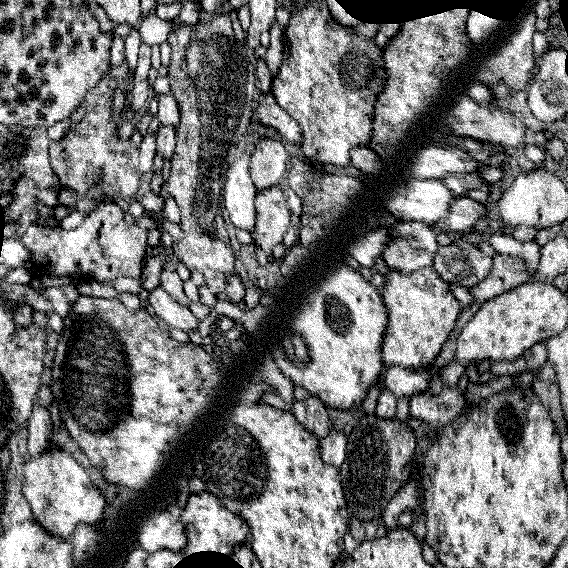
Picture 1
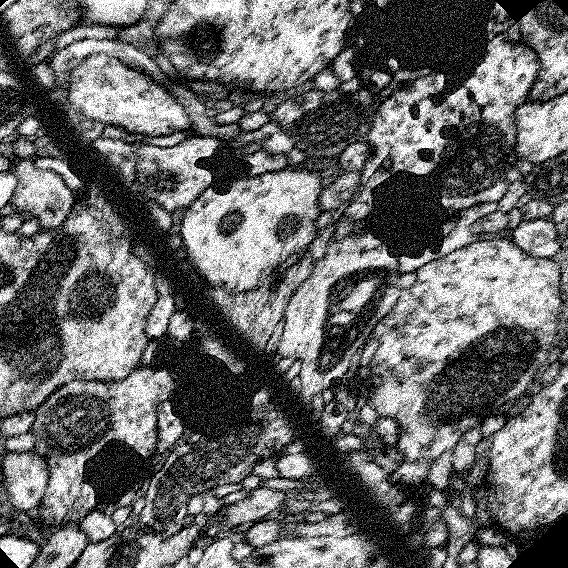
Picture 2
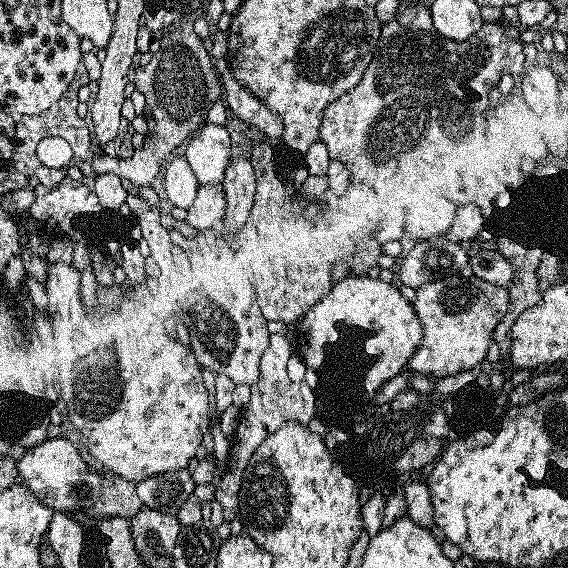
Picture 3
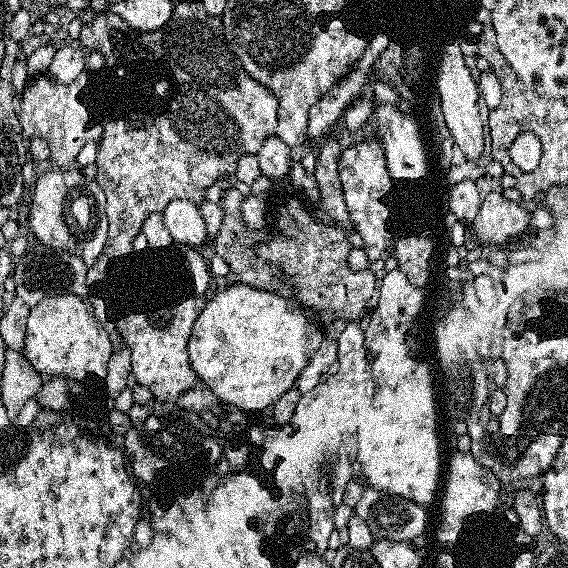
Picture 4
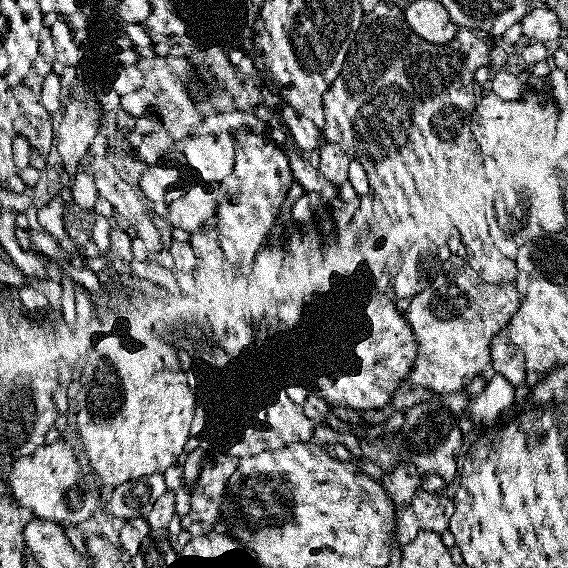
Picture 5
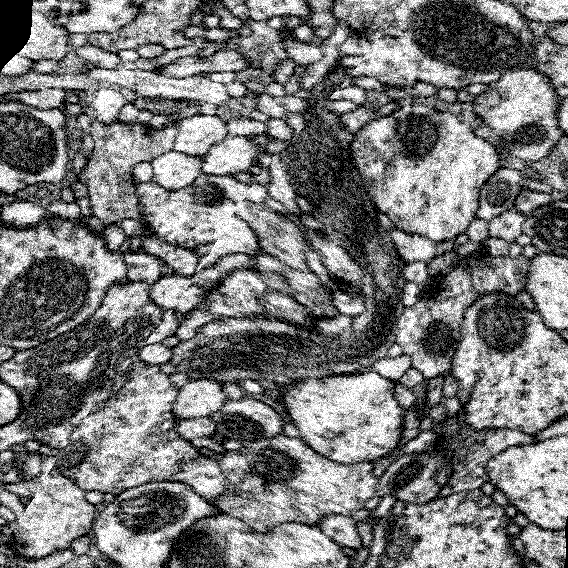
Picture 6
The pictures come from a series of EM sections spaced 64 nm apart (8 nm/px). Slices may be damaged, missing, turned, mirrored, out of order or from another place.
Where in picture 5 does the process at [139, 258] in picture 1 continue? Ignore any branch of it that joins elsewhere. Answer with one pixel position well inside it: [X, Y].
[51, 220]

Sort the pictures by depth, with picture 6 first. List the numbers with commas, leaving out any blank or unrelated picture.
6, 5, 4, 3, 2, 1

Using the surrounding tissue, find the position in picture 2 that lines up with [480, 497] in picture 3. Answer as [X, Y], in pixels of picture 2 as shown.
[303, 31]

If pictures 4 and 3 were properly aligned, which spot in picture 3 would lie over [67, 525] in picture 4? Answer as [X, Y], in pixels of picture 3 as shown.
[504, 508]

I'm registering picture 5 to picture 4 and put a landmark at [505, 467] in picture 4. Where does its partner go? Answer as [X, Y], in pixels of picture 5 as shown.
[3, 450]

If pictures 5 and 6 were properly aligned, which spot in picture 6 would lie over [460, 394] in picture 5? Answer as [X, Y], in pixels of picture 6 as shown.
[372, 495]

